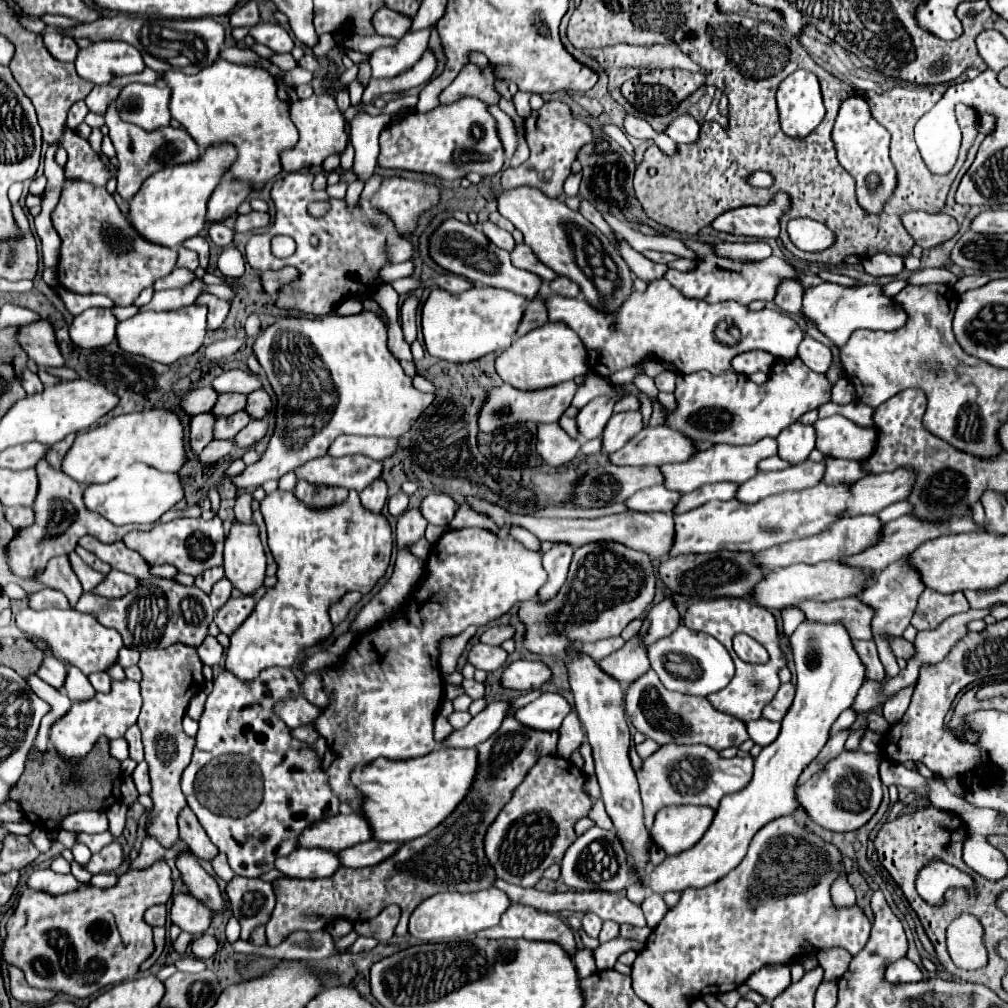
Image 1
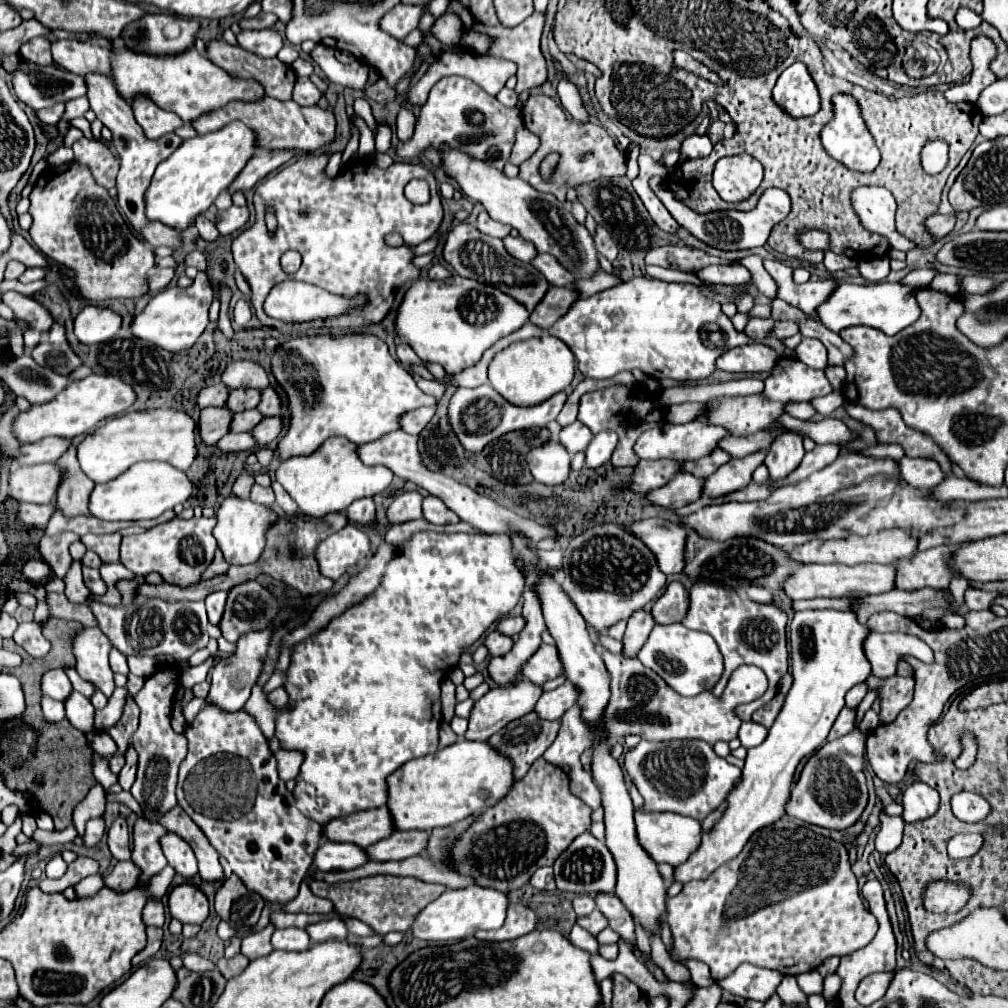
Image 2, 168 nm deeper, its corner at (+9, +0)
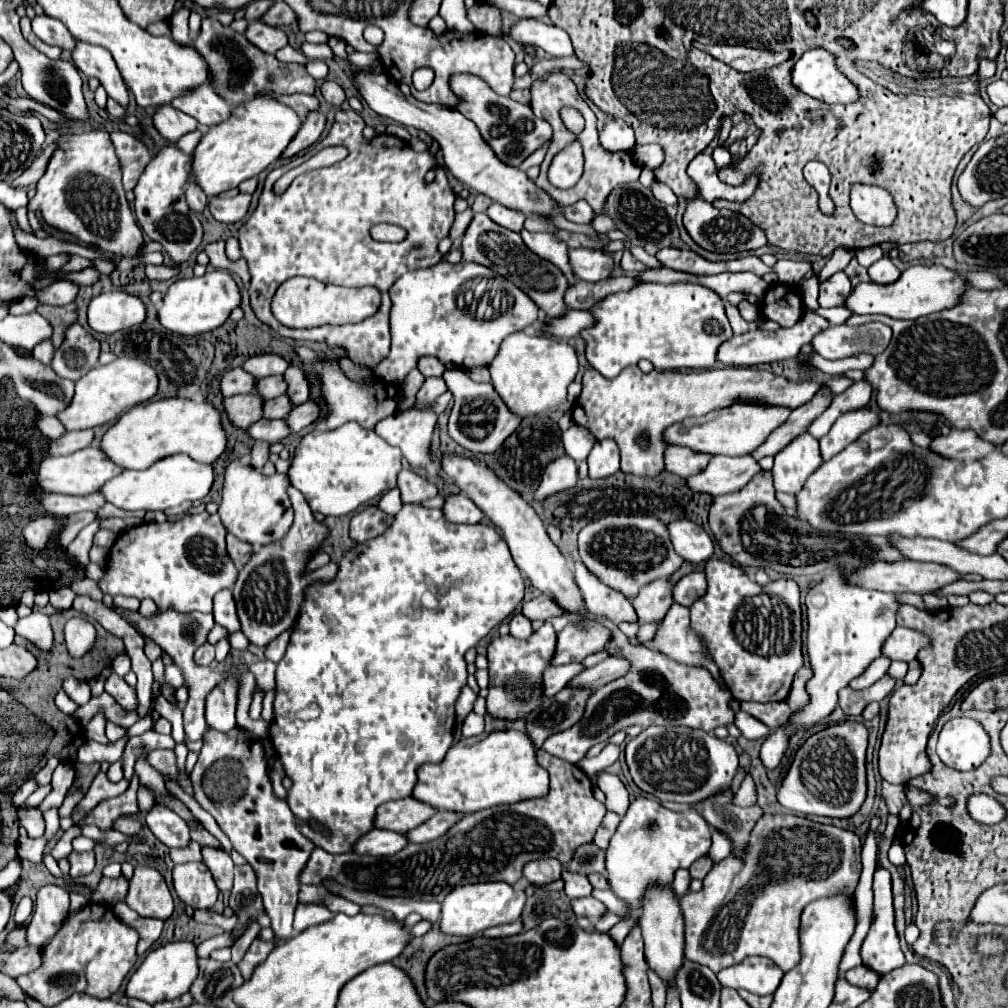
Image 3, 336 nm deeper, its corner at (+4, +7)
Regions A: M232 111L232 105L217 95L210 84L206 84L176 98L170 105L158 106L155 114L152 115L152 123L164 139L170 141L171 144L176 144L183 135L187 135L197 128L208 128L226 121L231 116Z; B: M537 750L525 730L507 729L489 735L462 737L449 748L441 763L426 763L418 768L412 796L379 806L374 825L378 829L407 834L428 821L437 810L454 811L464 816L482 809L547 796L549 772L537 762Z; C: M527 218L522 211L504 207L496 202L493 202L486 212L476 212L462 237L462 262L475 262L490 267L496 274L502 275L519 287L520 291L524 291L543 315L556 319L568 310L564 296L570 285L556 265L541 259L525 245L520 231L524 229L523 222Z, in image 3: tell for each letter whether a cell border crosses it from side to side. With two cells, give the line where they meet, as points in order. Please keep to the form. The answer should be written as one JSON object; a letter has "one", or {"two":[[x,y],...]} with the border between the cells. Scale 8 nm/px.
{"A":{"two":[[170,104],[192,116],[201,127]]},"B":{"two":[[411,796],[430,804],[436,810]]},"C":{"two":[[486,212],[492,220],[501,226],[519,233]]}}

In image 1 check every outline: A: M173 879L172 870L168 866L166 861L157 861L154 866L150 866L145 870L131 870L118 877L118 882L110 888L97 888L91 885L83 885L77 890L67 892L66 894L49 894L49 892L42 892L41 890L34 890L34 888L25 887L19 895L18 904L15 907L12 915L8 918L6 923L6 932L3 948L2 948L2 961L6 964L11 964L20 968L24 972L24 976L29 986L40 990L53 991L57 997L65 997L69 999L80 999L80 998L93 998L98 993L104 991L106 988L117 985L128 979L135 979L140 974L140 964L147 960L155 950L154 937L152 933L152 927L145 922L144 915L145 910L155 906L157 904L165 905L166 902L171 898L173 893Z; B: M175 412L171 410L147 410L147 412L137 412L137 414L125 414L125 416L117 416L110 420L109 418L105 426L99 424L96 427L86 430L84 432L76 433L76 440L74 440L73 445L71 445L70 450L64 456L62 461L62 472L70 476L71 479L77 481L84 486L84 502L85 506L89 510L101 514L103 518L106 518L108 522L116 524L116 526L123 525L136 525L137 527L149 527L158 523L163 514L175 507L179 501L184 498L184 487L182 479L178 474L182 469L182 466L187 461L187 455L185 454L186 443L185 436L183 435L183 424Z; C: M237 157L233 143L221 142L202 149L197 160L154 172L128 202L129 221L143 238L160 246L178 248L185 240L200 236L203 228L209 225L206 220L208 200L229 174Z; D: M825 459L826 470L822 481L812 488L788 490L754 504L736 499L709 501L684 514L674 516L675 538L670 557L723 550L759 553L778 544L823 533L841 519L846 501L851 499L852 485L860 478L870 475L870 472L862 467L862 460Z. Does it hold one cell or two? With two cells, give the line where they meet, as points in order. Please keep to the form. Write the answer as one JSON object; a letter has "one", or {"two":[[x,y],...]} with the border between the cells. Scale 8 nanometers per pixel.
{"A":"one","B":{"two":[[177,473],[162,471],[147,463],[134,462],[109,481],[96,482],[84,486]]},"C":"one","D":{"two":[[821,482],[850,482],[852,484]]}}

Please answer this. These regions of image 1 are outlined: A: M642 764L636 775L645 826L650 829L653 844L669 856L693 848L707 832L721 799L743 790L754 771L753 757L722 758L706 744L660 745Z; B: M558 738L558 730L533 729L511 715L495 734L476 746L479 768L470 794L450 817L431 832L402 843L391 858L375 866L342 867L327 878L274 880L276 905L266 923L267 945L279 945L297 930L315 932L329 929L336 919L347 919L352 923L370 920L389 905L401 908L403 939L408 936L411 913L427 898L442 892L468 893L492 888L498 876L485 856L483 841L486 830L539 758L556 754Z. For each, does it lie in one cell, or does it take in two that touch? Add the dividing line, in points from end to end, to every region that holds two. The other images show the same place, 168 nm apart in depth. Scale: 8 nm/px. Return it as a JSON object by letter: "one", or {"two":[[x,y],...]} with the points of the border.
{"A":{"two":[[715,811],[707,805],[682,804],[666,806],[653,817],[651,828]]},"B":"one"}

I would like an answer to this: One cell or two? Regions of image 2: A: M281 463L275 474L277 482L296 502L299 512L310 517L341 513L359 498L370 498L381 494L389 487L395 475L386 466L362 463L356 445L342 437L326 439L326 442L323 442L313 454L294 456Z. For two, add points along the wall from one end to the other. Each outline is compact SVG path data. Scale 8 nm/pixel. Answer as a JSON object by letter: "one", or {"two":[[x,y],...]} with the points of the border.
{"A":"one"}

